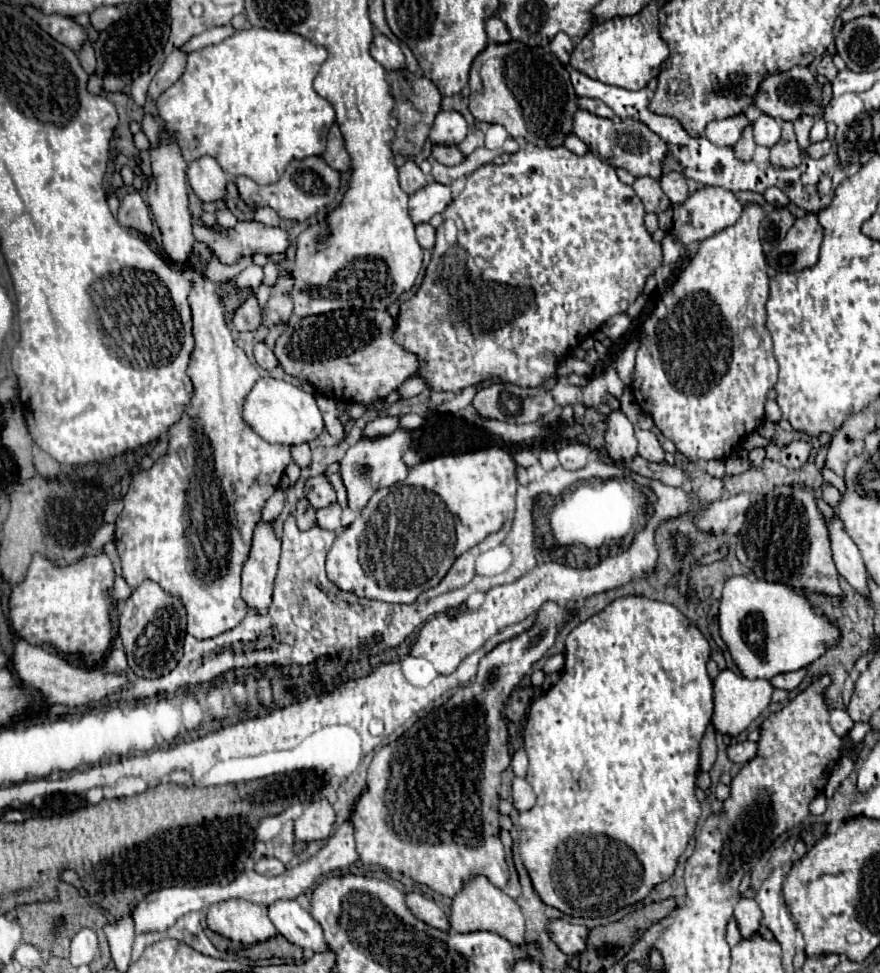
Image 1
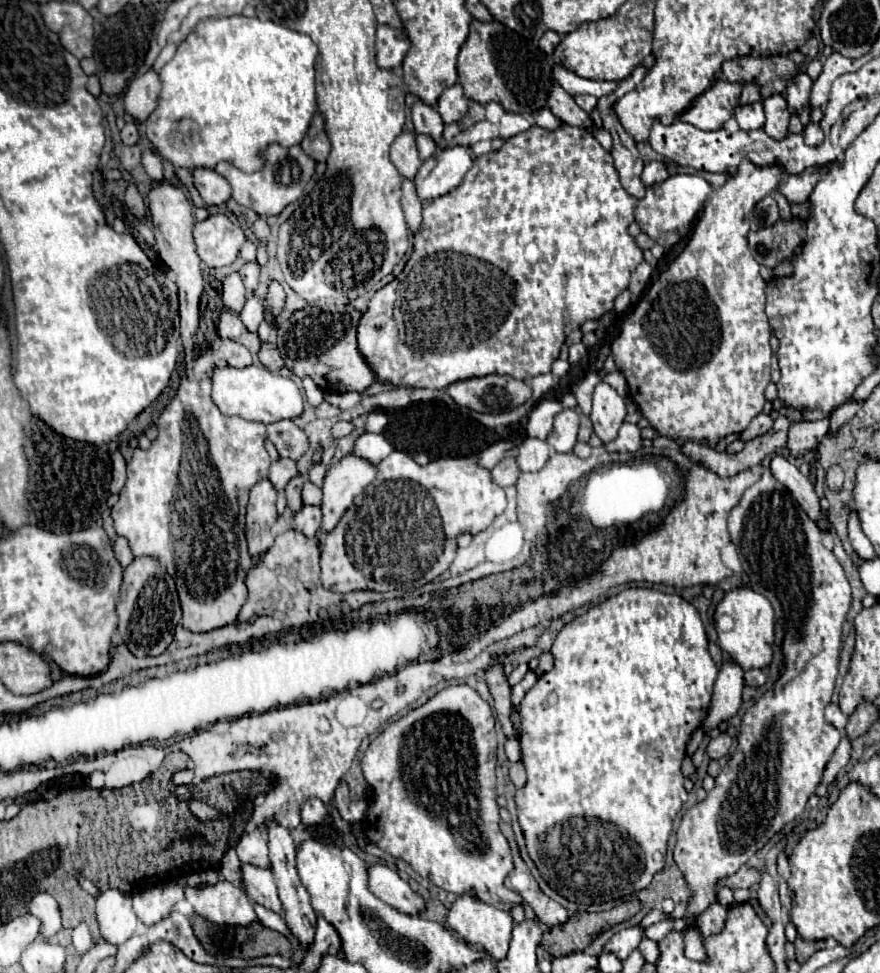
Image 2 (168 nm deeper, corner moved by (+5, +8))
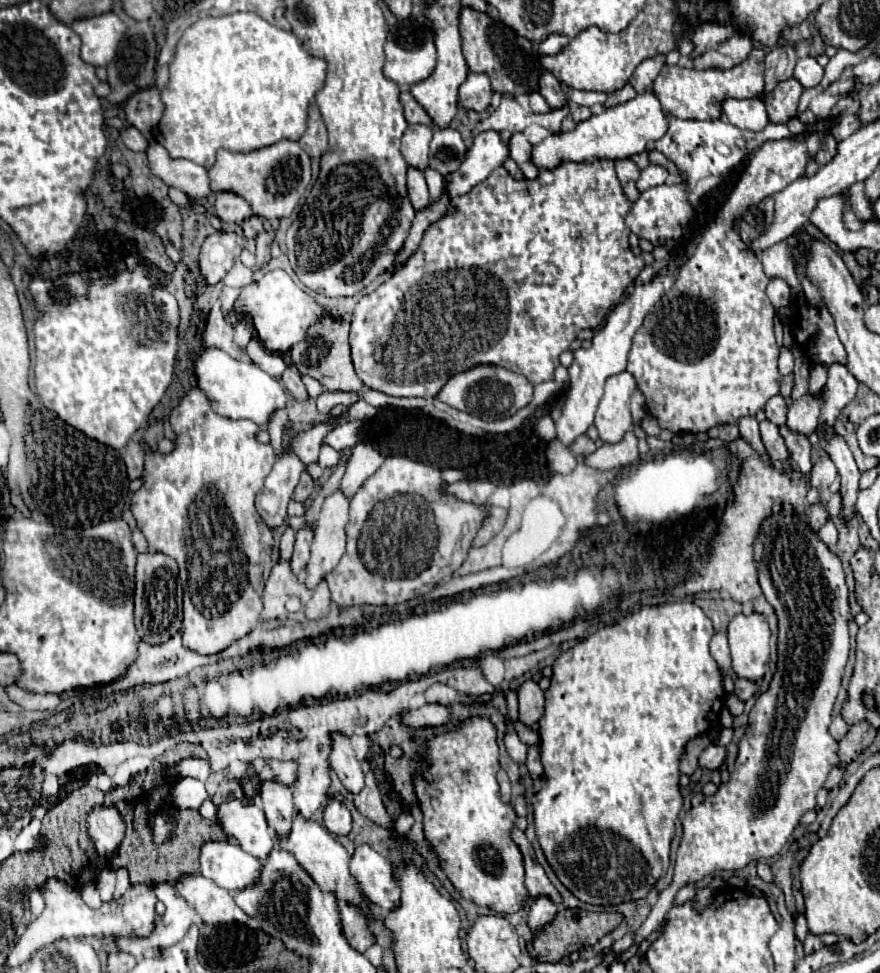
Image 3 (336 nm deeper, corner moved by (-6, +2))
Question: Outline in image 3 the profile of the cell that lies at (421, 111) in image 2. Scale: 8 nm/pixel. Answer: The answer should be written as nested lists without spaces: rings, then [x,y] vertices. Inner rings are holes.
[[[408,90],[400,92],[400,104],[404,108],[404,118],[410,122],[410,124],[428,124],[432,126],[432,120],[428,118],[428,114],[424,112],[424,108],[412,98],[412,94]]]

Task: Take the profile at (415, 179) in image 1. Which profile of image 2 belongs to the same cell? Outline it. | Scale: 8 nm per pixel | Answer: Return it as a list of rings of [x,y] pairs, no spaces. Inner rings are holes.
[[[403,132],[391,148],[391,162],[395,168],[401,172],[403,178],[413,178],[421,166],[421,160],[417,156],[417,146],[415,146],[415,134]]]

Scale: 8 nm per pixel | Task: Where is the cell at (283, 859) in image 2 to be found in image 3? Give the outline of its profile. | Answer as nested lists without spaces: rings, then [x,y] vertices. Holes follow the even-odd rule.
[[[262,780],[260,800],[262,800],[262,810],[266,814],[268,826],[274,828],[278,834],[288,834],[288,826],[294,814],[294,802],[292,802],[290,788],[276,780]]]

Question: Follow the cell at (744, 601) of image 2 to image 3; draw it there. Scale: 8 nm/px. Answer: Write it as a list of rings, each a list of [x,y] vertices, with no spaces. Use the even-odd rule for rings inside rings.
[[[736,614],[728,624],[732,670],[738,678],[760,680],[770,660],[770,628],[762,614]]]

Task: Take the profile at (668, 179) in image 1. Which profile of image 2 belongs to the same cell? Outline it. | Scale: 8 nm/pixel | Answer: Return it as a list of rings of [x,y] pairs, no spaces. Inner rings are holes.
[[[649,162],[641,174],[641,180],[643,184],[651,186],[651,184],[657,184],[657,182],[663,182],[669,178],[669,172],[667,172],[667,166],[663,162]]]

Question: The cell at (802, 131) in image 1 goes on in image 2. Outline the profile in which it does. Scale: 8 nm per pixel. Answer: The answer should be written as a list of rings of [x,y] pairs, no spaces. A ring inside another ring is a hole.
[[[805,72],[797,74],[797,80],[793,80],[793,84],[789,84],[785,98],[787,98],[791,114],[797,114],[801,108],[807,106],[809,94],[811,94],[811,86],[813,86],[813,82]]]

